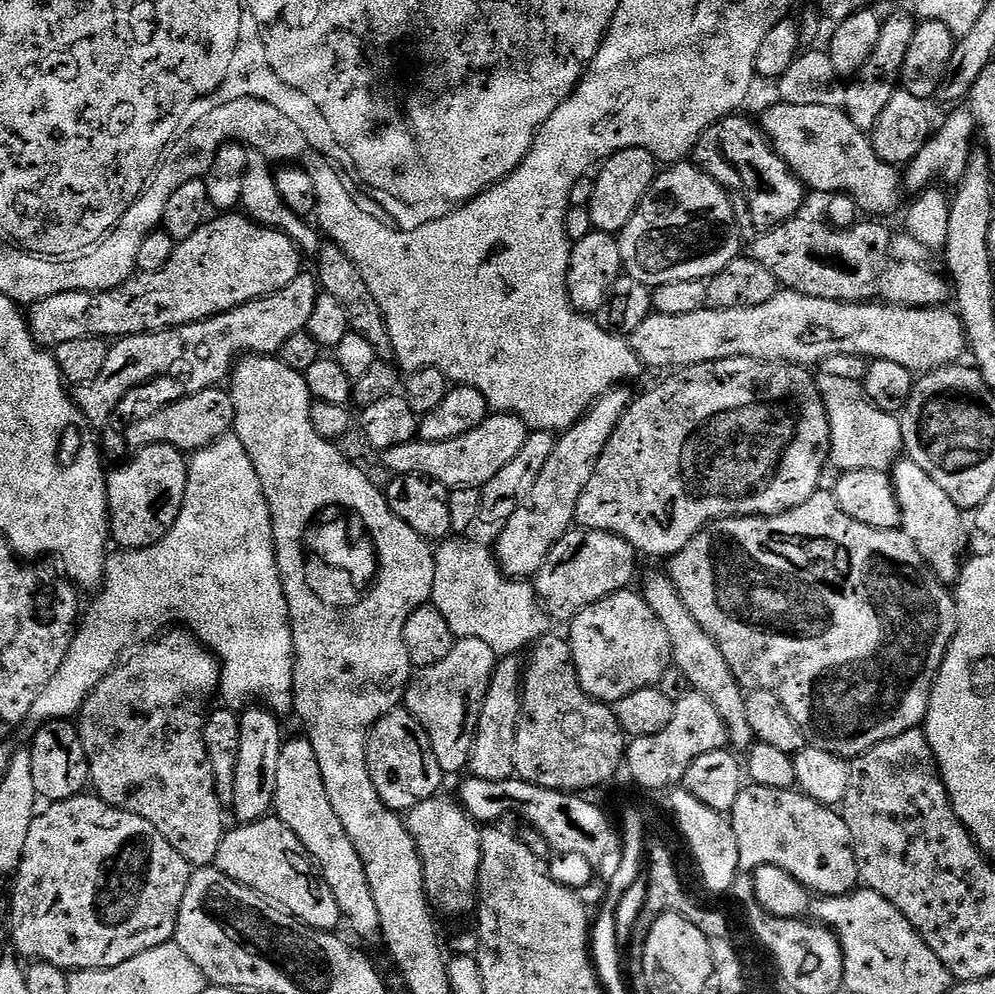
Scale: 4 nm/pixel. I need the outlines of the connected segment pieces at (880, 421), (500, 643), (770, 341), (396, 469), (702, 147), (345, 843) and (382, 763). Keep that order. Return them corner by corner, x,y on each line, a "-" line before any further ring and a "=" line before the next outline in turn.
823,374
817,379
816,385
822,394
822,402
826,406
830,422
832,448
828,452
828,458
831,467
836,467
837,473
854,470
891,470
904,452
899,419
891,412
878,410
878,406
874,406
859,380
834,378
834,374
=
449,538
435,549
431,607
446,618
457,638
479,638
494,650
497,658
523,653
533,642
553,631
554,621
528,580
505,576
496,563
493,549
468,539
472,538
=
777,291
770,302
738,310
705,306
694,314
653,312
630,337
634,354
648,368
679,370
726,358
754,358
771,364
823,365
835,356
858,356
906,366
913,374
934,372
955,365
968,348
964,323
951,307
907,308
901,304
865,302
847,304
830,298
810,298
=
510,412
489,414
474,430
446,442
414,439
382,453
382,463
393,476
425,476
442,482
448,489
480,488
502,470
522,450
529,427
521,416
=
744,114
727,116
710,126
697,142
691,159
727,190
741,229
753,228
756,234
768,232
793,219
804,204
804,183
772,148
772,141
759,123
755,119
747,120
=
307,738
299,739
285,739
278,754
278,782
274,790
275,819
294,830
294,838
298,838
302,846
306,846
320,877
326,882
326,886
330,886
334,902
338,902
343,923
352,927
354,935
375,941
380,934
380,923
374,894
371,893
370,882
366,879
366,866
362,866
362,858
358,858
354,842
350,842
342,822
334,815
334,809
330,806
326,785
322,783
322,769
314,755
314,746
310,746
=
395,708
386,714
368,732
366,746
366,766
370,770
370,782
374,782
374,790
378,790
378,798
392,812
406,814
414,806
431,800
441,791
440,783
446,780
442,766
438,766
438,758
434,754
434,746
430,746
430,738
426,738
426,729
408,713
407,708

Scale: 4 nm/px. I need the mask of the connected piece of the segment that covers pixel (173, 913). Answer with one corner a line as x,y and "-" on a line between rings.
81,794
69,800
57,800
49,803
45,808
48,809
46,809
45,812
43,809
43,811
36,816
34,822
31,823
29,837
26,838
26,848
23,850
22,862
15,877
15,880
17,879
16,884
12,890
12,896
10,895
9,939
11,947
14,946
20,955
26,957
26,960
36,959
41,963
58,966
64,971
73,972
82,969
113,969
114,966
120,966
122,963
129,961
130,958
134,958
146,950
154,950
154,946
162,946
163,944
169,943
169,941
175,937
178,910
182,906
182,898
186,898
186,886
190,886
190,878
194,871
192,865
186,862
186,858
182,858
182,854
178,854
178,850
174,850
174,846
170,846
170,842
166,842
166,838
162,838
162,834
158,834
158,830
154,830
154,826
150,826
150,822
146,822
146,818
142,818
138,814
123,812
121,808
112,808
105,800
100,799
100,797
95,794

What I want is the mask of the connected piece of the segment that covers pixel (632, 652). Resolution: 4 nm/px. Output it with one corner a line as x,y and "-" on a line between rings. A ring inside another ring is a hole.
632,591
615,592
594,602
594,606
586,606
586,610
582,610
567,625
566,639
572,648
582,690
586,690
590,698
609,706
643,688
657,687
662,674
672,664
672,647
670,638
666,638
666,626
662,626
662,622
658,622
658,614
646,606
643,595
639,591

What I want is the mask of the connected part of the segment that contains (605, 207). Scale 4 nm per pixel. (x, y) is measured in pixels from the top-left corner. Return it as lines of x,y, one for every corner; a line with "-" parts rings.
641,148
622,150
599,165
594,176
596,181
594,194
587,206
593,229
598,232
619,234
628,225
630,218
634,218
646,190
650,190
657,175
657,160

